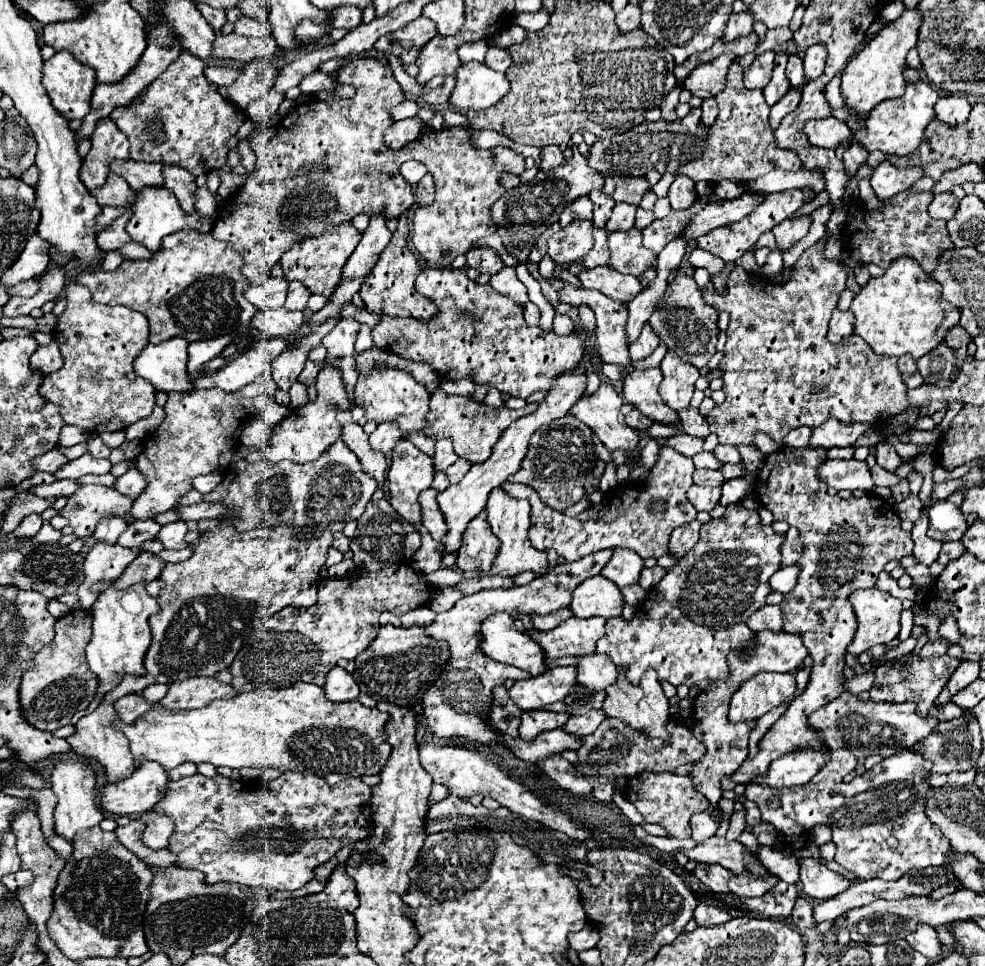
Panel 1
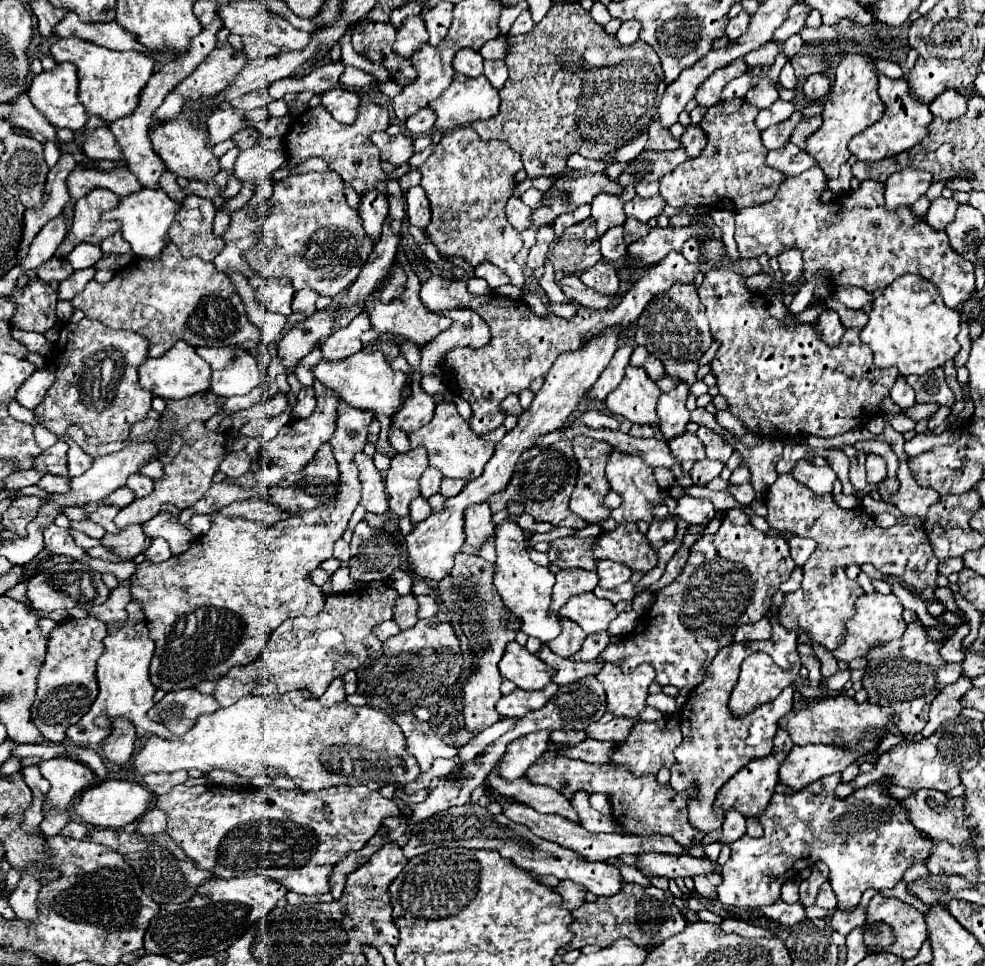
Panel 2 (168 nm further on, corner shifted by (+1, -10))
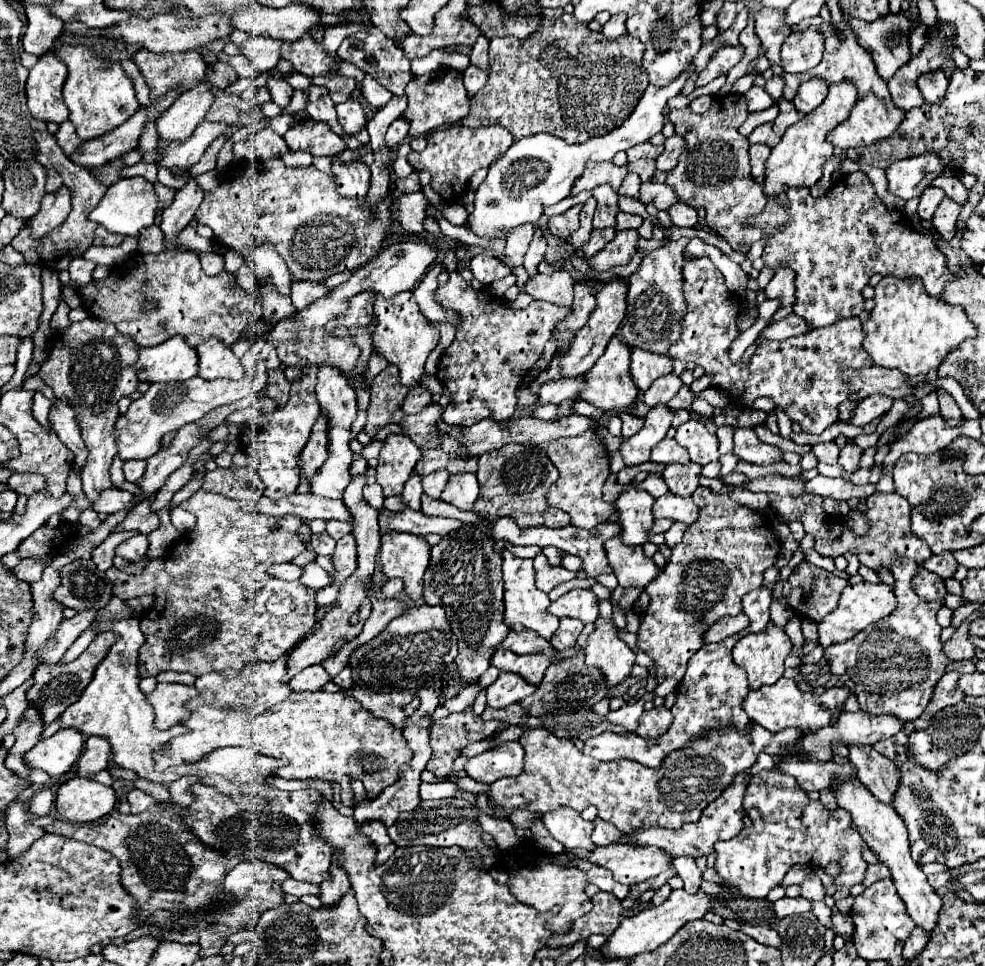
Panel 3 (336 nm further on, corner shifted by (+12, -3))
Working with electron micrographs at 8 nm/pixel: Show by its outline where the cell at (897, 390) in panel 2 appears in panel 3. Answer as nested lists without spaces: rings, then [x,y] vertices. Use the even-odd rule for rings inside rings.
[[[874,394],[874,396],[870,396],[870,398],[864,398],[864,400],[860,400],[858,406],[854,408],[854,412],[852,412],[852,416],[850,416],[848,422],[854,424],[854,426],[866,426],[866,424],[870,424],[874,418],[880,418],[884,412],[888,412],[890,406],[892,406],[892,402],[894,402],[894,400],[884,398],[882,394]]]

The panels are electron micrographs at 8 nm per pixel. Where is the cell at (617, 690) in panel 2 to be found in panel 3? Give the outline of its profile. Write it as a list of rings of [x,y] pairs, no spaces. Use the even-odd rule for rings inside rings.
[[[598,616],[594,626],[594,632],[588,636],[586,664],[600,668],[608,686],[616,686],[630,674],[634,666],[634,652],[618,638],[618,630],[612,620]]]

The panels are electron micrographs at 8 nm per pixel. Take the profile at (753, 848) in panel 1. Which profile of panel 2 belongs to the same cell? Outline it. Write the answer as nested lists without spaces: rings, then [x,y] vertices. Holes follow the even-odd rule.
[[[823,779],[799,791],[791,791],[783,785],[777,785],[769,805],[765,807],[765,813],[761,813],[759,817],[765,829],[763,837],[759,839],[741,837],[735,843],[731,843],[731,857],[721,867],[723,883],[717,887],[719,901],[729,907],[771,905],[773,901],[779,899],[781,885],[789,879],[789,873],[799,873],[801,869],[811,867],[817,859],[821,859],[829,867],[829,883],[833,885],[833,891],[839,899],[839,909],[855,907],[861,895],[865,893],[865,889],[869,887],[875,891],[885,887],[895,887],[899,881],[903,881],[903,875],[909,867],[913,867],[917,861],[927,863],[929,853],[933,849],[933,841],[927,839],[909,821],[909,811],[901,809],[901,801],[891,797],[891,793],[887,791],[889,787],[891,781],[883,781],[881,785],[867,785],[865,789],[857,789],[849,797],[839,799],[833,793],[833,785],[831,787],[829,783],[825,785]]]

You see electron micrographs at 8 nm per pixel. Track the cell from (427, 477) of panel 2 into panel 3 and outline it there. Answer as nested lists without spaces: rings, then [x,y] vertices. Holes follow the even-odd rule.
[[[412,476],[412,478],[408,478],[408,482],[404,484],[402,500],[406,502],[408,508],[420,510],[420,498],[422,498],[422,478],[420,478],[420,476]]]

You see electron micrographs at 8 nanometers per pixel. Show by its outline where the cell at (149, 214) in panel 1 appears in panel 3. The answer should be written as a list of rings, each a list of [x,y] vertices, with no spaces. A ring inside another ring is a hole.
[[[142,176],[120,178],[112,188],[106,190],[100,204],[90,212],[90,220],[96,224],[102,224],[108,232],[124,234],[124,236],[138,236],[140,230],[154,224],[156,208],[158,208],[158,198],[156,198],[154,186],[146,178]]]

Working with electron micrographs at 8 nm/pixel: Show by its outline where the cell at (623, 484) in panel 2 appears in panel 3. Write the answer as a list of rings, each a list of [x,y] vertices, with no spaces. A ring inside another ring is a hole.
[[[630,482],[628,486],[622,486],[620,498],[614,504],[618,510],[618,520],[622,524],[622,544],[644,546],[648,542],[648,532],[654,524],[654,498],[638,484]]]

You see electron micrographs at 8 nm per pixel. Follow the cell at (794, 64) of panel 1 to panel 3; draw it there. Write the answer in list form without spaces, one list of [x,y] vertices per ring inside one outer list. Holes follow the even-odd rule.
[[[772,76],[772,78],[766,82],[766,86],[764,86],[764,90],[766,90],[776,102],[782,98],[782,88],[784,88],[784,80],[782,80],[780,76]]]

